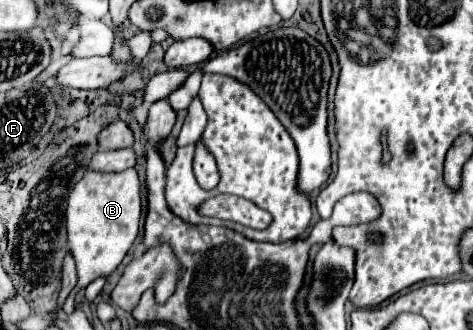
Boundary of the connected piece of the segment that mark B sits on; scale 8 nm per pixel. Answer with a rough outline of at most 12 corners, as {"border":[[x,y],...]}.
{"border":[[86,172],[66,208],[74,294],[138,236],[140,180]]}

